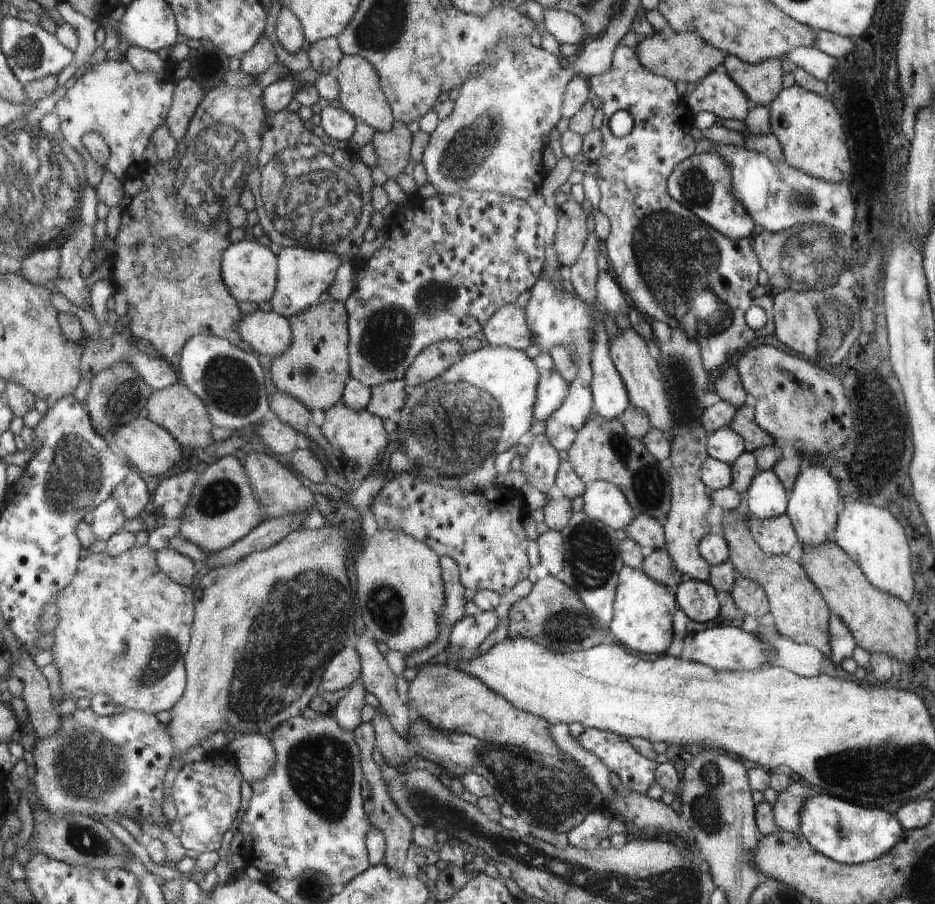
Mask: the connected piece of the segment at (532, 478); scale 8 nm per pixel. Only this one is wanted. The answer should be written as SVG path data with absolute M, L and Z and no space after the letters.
M544 434L531 437L531 442L527 445L528 452L522 457L522 471L526 474L526 482L534 488L542 490L544 494L551 495L556 490L558 474L558 454L552 442Z

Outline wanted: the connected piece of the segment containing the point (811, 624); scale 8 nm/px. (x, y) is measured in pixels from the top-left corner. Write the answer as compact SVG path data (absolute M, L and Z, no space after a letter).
M735 510L724 512L722 526L724 538L729 544L730 558L739 576L752 580L764 588L769 612L774 616L776 628L784 637L791 638L796 644L812 645L830 658L830 632L828 632L828 606L820 596L818 588L810 582L810 577L802 566L788 555L766 553L750 529L751 513L740 516Z

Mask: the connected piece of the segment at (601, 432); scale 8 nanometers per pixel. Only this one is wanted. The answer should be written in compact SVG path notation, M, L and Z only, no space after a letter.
M592 413L577 432L576 442L568 450L568 461L574 472L588 485L597 481L615 484L629 498L637 514L662 518L672 510L670 475L640 439L633 438L620 420L604 420Z

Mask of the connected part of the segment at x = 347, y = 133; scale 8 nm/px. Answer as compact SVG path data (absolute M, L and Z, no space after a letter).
M330 104L320 105L320 122L326 135L332 140L339 140L345 145L351 140L356 128L356 122L351 114L344 109L335 108Z

